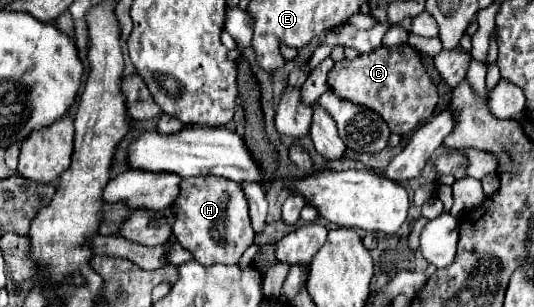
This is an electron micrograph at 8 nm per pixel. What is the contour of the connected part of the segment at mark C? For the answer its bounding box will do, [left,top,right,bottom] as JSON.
[328,45,438,135]

